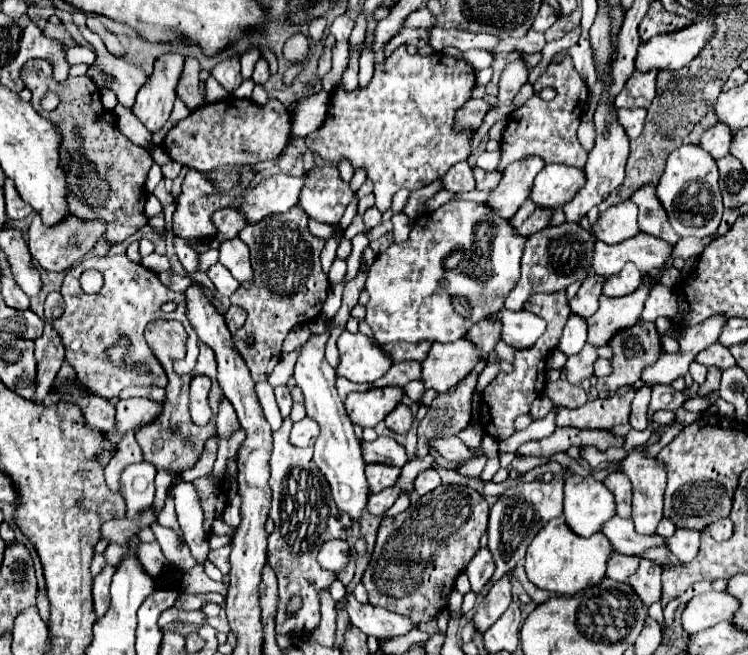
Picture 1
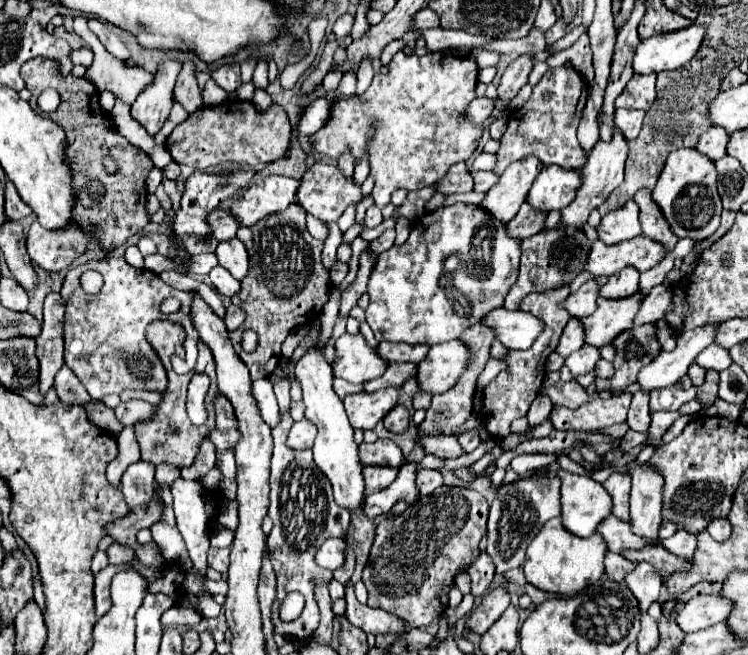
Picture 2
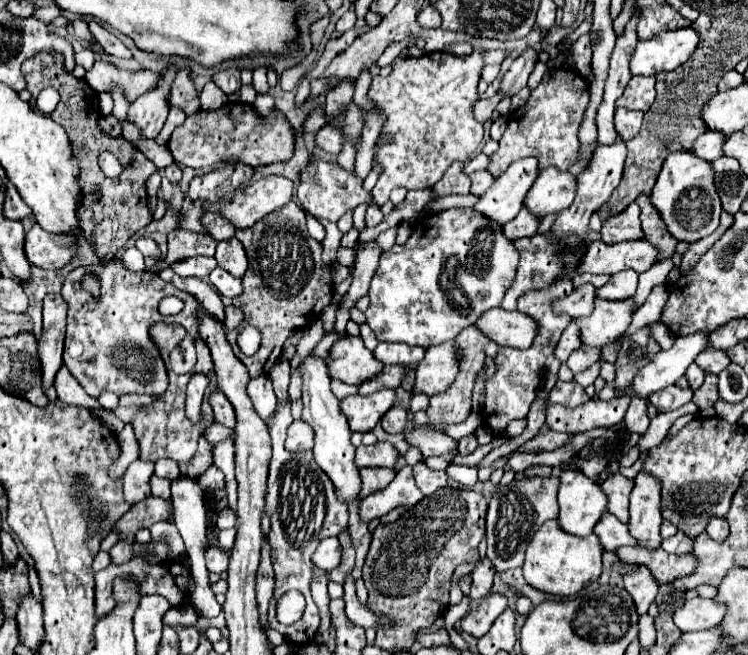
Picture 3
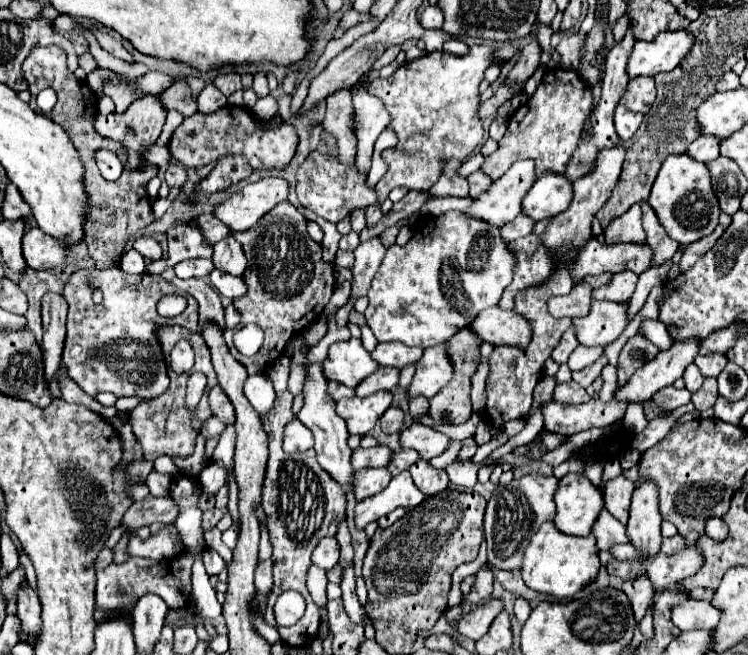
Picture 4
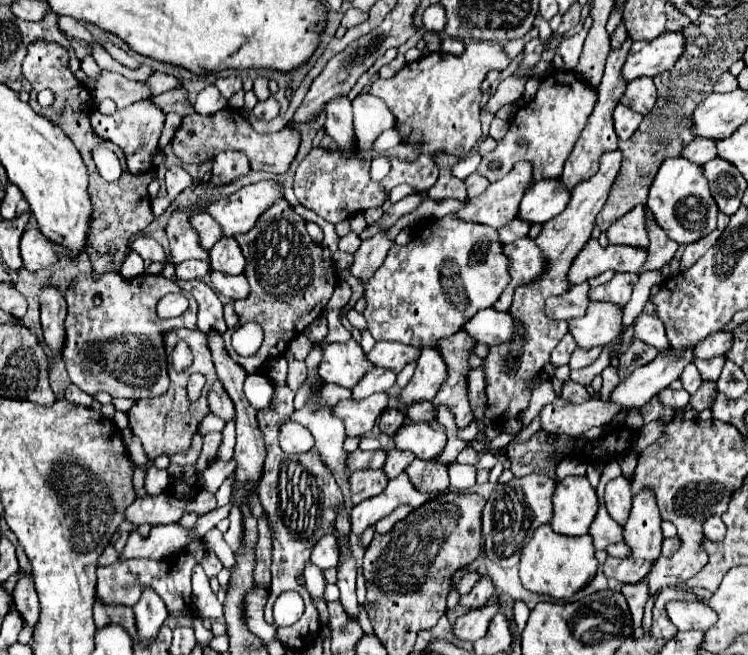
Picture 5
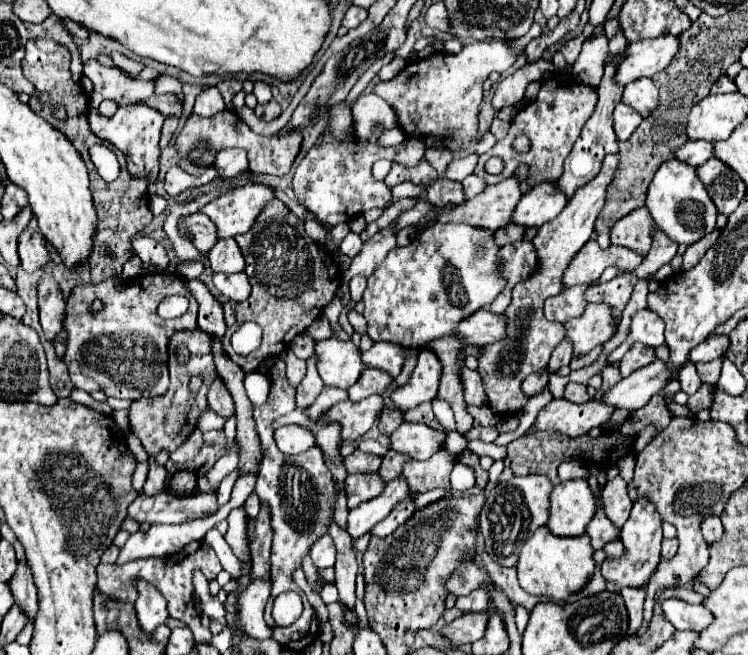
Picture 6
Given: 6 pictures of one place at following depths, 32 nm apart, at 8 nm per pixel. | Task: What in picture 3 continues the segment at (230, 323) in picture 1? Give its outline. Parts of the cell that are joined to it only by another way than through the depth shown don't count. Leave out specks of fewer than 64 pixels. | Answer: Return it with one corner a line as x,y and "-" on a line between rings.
228,306
228,308
226,308
226,320
224,320
224,324
226,324
228,330
234,330
234,328
240,326
242,318
244,318
242,310
238,310
236,306

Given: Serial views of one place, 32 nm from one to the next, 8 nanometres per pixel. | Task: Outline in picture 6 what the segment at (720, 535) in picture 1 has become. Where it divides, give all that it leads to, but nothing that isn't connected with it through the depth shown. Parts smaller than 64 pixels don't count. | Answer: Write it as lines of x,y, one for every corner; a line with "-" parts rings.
708,516
708,518
700,524
700,528
702,528
702,536
704,536
704,540
706,540
708,544
718,542
718,538
720,538
720,534
722,534
722,522
720,522
718,516

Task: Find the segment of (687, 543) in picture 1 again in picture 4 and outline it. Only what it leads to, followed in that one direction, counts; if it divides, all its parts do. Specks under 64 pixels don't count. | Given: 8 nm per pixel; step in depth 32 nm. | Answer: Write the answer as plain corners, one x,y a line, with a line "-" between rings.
672,536
672,538
664,538
664,542
662,542
662,552
664,554
676,554
678,550
682,550
682,536

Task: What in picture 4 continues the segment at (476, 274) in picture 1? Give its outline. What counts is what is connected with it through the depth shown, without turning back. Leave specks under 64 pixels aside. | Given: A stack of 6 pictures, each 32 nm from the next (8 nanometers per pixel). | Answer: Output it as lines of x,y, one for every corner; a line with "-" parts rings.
446,212
430,226
416,230
406,246
392,244
366,294
368,308
364,316
376,340
428,348
446,342
458,330
466,328
480,310
496,306
504,288
512,282
514,256
506,246
500,238
500,228
486,226
486,222
478,222
476,218
466,218
462,212

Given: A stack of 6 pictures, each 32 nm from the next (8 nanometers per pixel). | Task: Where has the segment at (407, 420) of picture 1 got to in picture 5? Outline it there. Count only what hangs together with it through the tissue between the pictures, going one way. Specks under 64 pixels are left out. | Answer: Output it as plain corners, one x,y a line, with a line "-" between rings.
386,408
384,412
382,412
382,416
380,416
380,432
384,432
384,434
388,434
388,436
392,436
394,434
394,430
398,430
398,426
402,426
404,424
404,412
400,412
400,410
396,410
396,408

